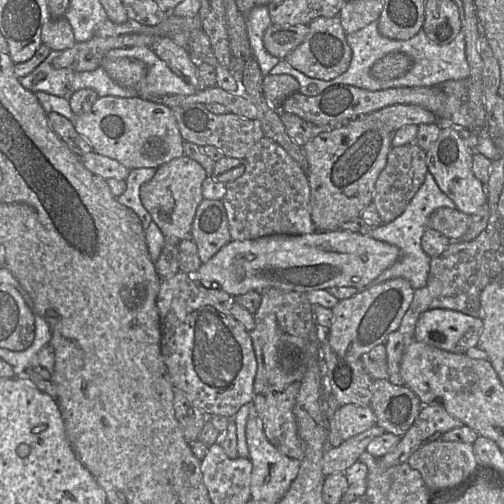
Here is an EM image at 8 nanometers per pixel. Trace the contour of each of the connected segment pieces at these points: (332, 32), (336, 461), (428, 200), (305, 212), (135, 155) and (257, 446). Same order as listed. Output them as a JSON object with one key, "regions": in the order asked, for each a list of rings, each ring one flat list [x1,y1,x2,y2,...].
{"regions":[[[322,16,313,20,308,26,309,32,304,41,291,51,285,60,294,69,308,77,327,81,333,80,348,69,352,59,352,51,341,20,339,16]],[[374,425,364,432,342,441,337,447,328,447,323,454,323,475,326,477,332,473,344,473,359,460,368,444,384,433,385,431,381,427]],[[427,172,424,182,403,213,393,221,382,223,368,233,373,239,397,246,401,252,401,256,396,263,384,270,376,279,374,279,367,288,394,278,403,278,407,280,414,290,420,289,426,285,430,270,431,257,429,257,422,249,421,238,426,229,428,229,428,219,432,212,437,208,442,207,451,209,456,208,454,202,438,187,432,174]],[[263,137,250,149,244,161,243,174,225,183,226,193,222,199,232,240,316,232,311,219,310,186,306,172,282,146]],[[100,97,87,113,75,117,74,127,90,143,94,152,115,159,129,170,138,168,157,169,163,164,184,155,184,140,173,110,164,104,140,97]],[[251,415,247,421,246,438,249,458,252,462,251,499,278,502,286,494,290,484,296,478,301,460,284,455,270,443,264,433,261,419,257,415]]]}

